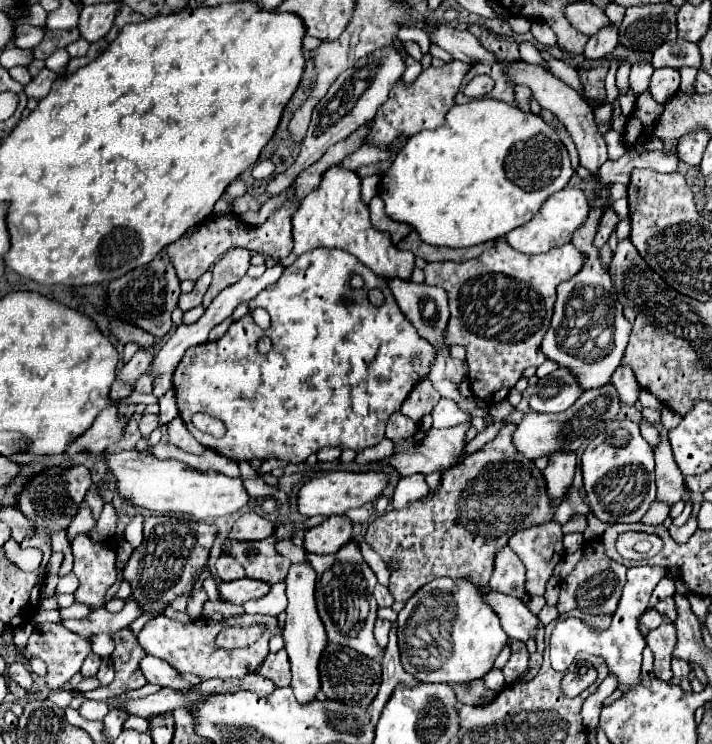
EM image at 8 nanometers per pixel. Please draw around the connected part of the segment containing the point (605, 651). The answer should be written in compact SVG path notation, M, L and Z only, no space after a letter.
M649 565L631 567L627 571L627 583L623 587L623 597L619 601L619 607L613 615L613 623L609 629L593 629L591 625L585 625L577 617L567 617L565 621L557 623L557 627L553 629L553 635L551 635L551 665L553 665L553 669L566 671L581 651L581 653L592 653L592 655L603 657L609 667L609 675L615 675L621 685L639 683L641 653L645 649L645 637L641 635L641 631L637 627L637 617L647 609L649 597L663 575L667 575L667 571L661 567L649 567Z

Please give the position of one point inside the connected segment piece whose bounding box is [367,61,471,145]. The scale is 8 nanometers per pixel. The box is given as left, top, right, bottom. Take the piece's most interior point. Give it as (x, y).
(423, 105)

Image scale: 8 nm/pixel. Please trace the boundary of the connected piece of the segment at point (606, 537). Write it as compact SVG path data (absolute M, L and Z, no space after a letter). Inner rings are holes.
M623 523L621 525L611 525L605 533L603 533L603 537L601 537L601 541L603 541L603 547L605 547L605 555L607 557L611 557L613 561L619 561L619 563L623 563L623 557L617 553L617 549L615 549L615 539L617 539L617 535L619 533L623 533Z

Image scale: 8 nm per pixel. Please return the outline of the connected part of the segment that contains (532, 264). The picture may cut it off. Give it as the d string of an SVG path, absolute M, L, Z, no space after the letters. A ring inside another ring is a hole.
M499 239L493 249L477 259L425 265L427 283L443 287L449 295L451 317L445 329L445 343L457 343L467 349L469 383L475 397L487 405L499 403L519 381L523 369L539 367L547 361L541 353L541 341L551 323L557 285L579 273L585 261L585 255L573 243L541 255L527 255ZM499 317L503 319L499 321Z

